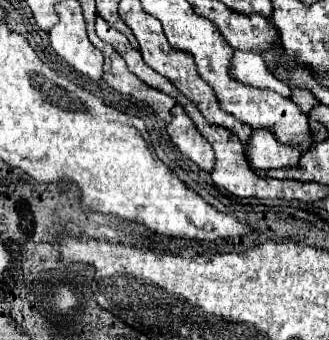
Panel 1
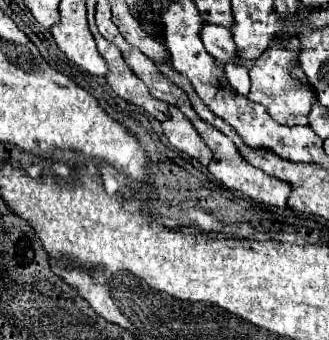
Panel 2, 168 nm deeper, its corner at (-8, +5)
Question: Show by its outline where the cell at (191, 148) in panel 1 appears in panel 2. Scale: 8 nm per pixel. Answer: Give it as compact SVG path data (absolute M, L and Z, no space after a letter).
M174 106L170 108L170 120L166 120L162 124L164 134L168 136L170 144L186 154L190 154L192 158L196 158L200 164L208 166L208 162L212 160L212 150L208 150L208 146L204 146L200 134L196 134L196 128L192 126L192 122Z

